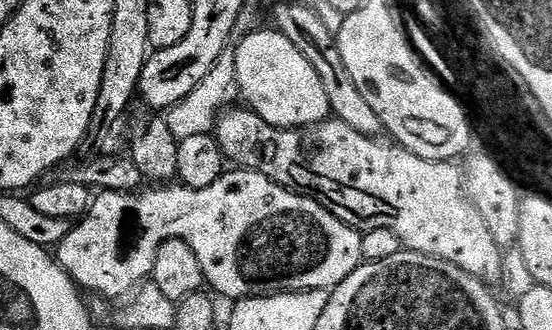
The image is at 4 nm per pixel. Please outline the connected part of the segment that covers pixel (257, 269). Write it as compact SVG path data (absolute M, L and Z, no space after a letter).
M234 167L231 170L231 173L230 170L223 172L212 187L203 189L189 189L181 183L166 183L161 187L142 187L133 193L99 192L86 210L86 216L57 245L58 264L64 266L66 274L74 280L79 290L87 294L99 293L102 297L125 298L153 274L160 243L168 239L184 239L188 247L196 251L196 259L200 259L200 267L206 273L205 284L219 298L233 299L272 293L301 293L304 289L333 291L363 264L363 234L353 225L333 217L314 198L285 189L254 169Z

